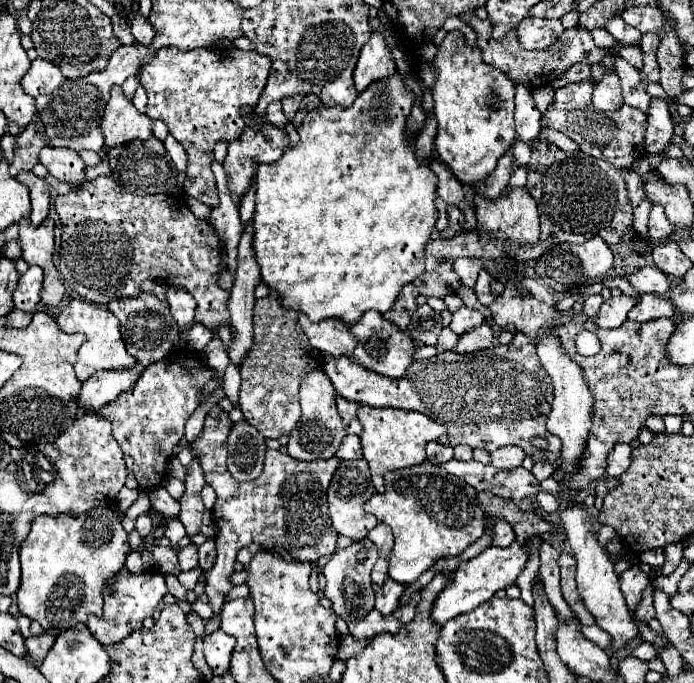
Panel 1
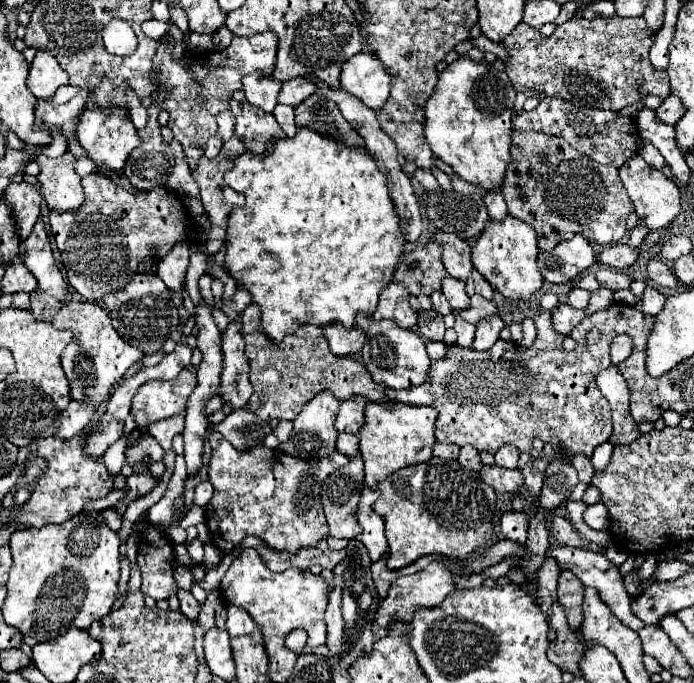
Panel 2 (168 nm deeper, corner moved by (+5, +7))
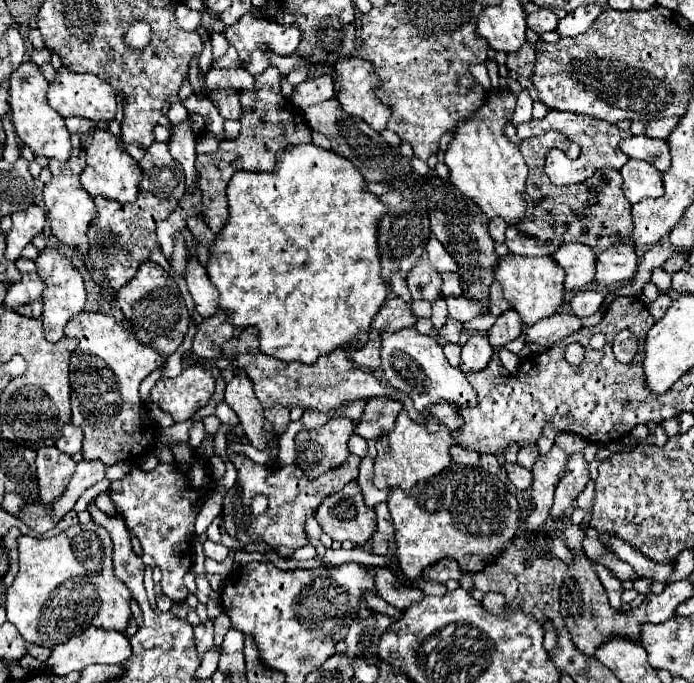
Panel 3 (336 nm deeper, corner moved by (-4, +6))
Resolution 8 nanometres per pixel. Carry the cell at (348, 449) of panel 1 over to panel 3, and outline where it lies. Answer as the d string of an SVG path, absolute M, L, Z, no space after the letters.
M353 434L351 440L349 440L349 452L359 456L359 458L365 458L367 456L367 442L361 436Z

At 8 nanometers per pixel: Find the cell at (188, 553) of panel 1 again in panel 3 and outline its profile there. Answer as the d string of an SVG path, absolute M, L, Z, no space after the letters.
M209 538L205 540L203 550L205 550L205 556L207 556L207 558L213 558L213 560L217 560L217 562L223 562L223 560L229 556L229 548L225 548L225 546L221 546L221 544L215 544L215 542L211 542Z

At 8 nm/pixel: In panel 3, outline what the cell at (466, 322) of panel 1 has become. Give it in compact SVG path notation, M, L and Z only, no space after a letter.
M471 334L469 340L461 346L461 364L459 368L463 372L477 372L487 366L487 362L493 356L493 348L487 340L487 336Z

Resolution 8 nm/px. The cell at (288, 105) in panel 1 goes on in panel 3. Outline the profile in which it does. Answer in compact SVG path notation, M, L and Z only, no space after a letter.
M321 76L321 78L305 80L303 84L295 86L291 100L297 108L307 108L307 106L313 106L313 104L333 98L335 96L333 90L335 90L333 80L329 76Z

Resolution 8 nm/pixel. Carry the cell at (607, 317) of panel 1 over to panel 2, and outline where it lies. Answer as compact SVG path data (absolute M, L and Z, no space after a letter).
M568 303L558 305L552 311L552 329L556 333L568 335L578 323L582 323L584 317L586 317L586 311L582 311L582 309L572 309Z

